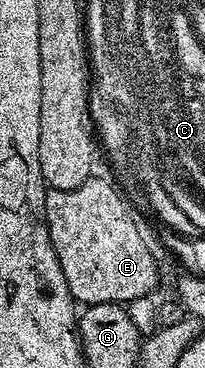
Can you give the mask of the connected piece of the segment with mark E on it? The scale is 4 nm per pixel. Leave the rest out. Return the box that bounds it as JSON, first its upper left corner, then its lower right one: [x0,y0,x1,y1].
[46,176,158,307]

